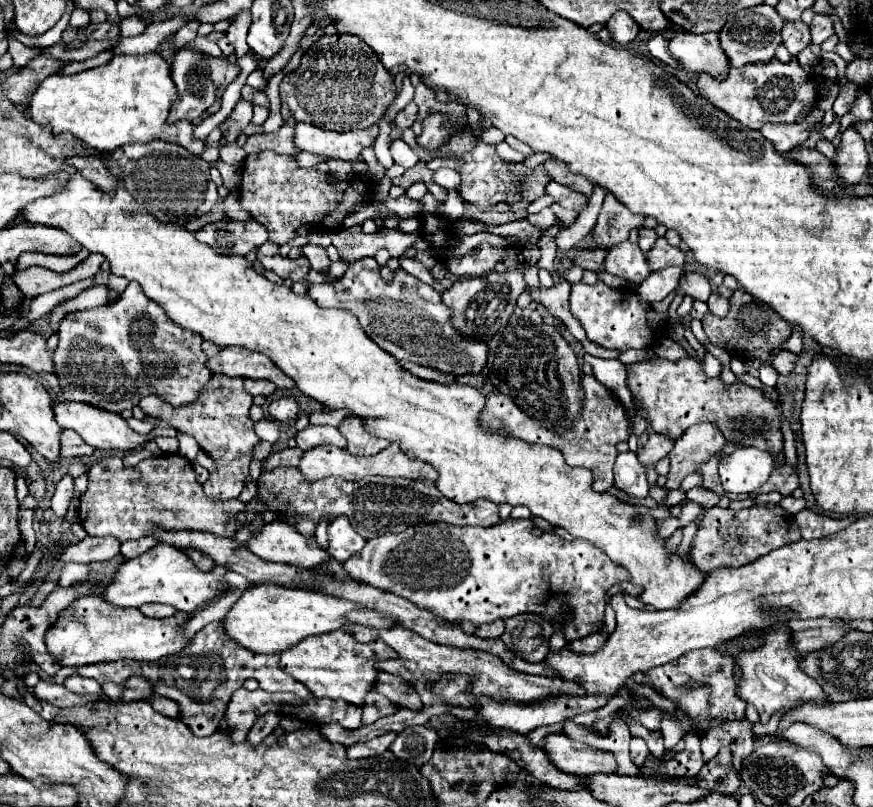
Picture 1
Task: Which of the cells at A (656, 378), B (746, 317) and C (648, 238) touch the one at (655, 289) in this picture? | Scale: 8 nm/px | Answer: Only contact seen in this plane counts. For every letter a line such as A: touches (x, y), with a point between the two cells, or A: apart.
A: apart
B: apart
C: apart

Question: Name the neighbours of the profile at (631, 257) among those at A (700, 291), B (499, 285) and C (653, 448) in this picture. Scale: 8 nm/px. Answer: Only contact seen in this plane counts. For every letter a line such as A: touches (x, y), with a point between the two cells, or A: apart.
A: apart
B: apart
C: apart

